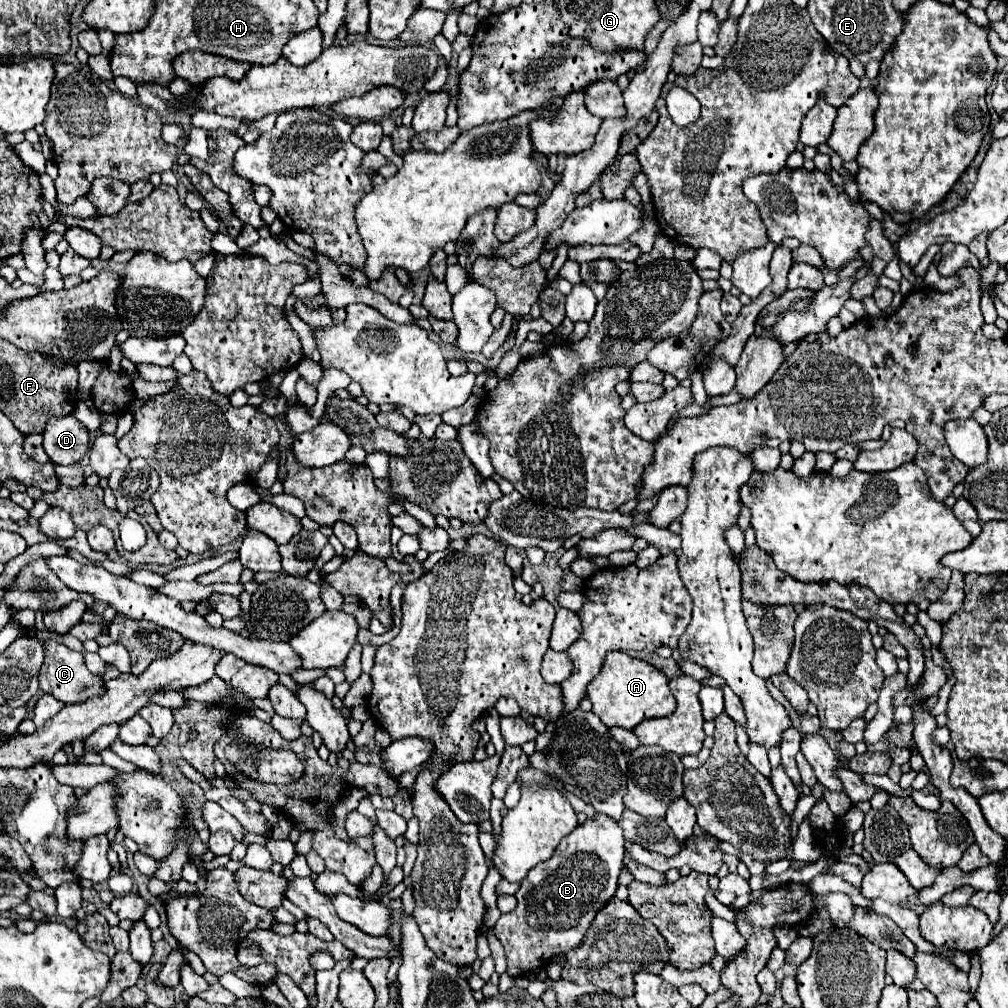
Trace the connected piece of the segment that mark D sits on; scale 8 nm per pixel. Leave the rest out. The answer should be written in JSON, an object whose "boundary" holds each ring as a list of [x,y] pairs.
{"boundary":[[[72,414],[60,418],[54,416],[46,424],[42,446],[54,464],[80,462],[90,448],[88,430]]]}

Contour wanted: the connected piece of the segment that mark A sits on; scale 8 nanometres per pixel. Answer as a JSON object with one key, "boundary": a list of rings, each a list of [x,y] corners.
{"boundary":[[[610,652],[606,654],[604,666],[600,674],[590,682],[588,700],[592,702],[592,712],[606,726],[620,726],[632,730],[646,718],[662,718],[670,716],[676,710],[676,698],[668,688],[668,676],[664,676],[658,668],[630,654]]]}

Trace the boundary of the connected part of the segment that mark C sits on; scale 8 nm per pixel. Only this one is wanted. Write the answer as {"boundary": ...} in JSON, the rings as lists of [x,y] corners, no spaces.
{"boundary":[[[44,642],[44,646],[46,646],[46,658],[44,658],[44,664],[40,668],[40,690],[42,692],[52,694],[54,698],[58,698],[64,704],[84,702],[88,698],[96,698],[96,696],[104,694],[106,686],[104,686],[102,676],[92,674],[86,668],[82,652],[68,650],[64,644],[58,644],[58,642]]]}

